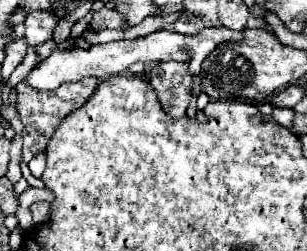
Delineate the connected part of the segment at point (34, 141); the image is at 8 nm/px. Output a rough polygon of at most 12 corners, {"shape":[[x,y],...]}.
{"shape":[[98,80],[54,92],[20,82],[22,162],[46,152],[52,132],[94,92]]}

